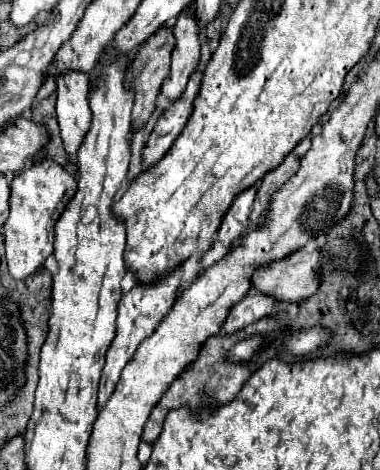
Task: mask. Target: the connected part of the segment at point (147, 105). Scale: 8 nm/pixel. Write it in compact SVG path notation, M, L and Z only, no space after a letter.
M164 27L164 29L160 29L160 33L156 33L156 37L148 37L148 41L144 41L144 45L140 45L138 53L134 55L134 61L132 61L128 77L126 77L126 83L134 81L134 89L136 89L136 101L134 101L134 111L132 111L134 127L142 127L154 111L154 103L160 93L162 81L170 75L172 49L174 49L174 33L172 33L172 29Z

